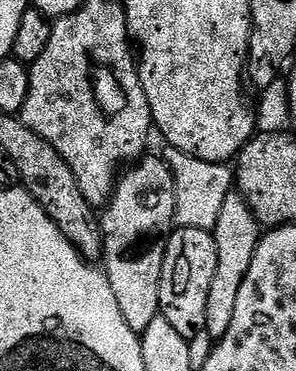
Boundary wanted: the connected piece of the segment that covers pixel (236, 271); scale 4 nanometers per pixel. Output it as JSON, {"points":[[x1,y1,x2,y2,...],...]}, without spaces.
{"points":[[237,190,229,192,223,201,223,207,219,209,219,222,215,222,212,231,215,238,215,279,211,282,211,294,207,294,207,322,205,332,220,338,227,334,227,326,231,326,231,318,235,314,235,298,239,298,239,290,243,287,243,278,247,278,247,270,251,270,251,258,255,258,255,250,259,246,263,235,263,228,258,223,255,214,252,213,248,202]]}

